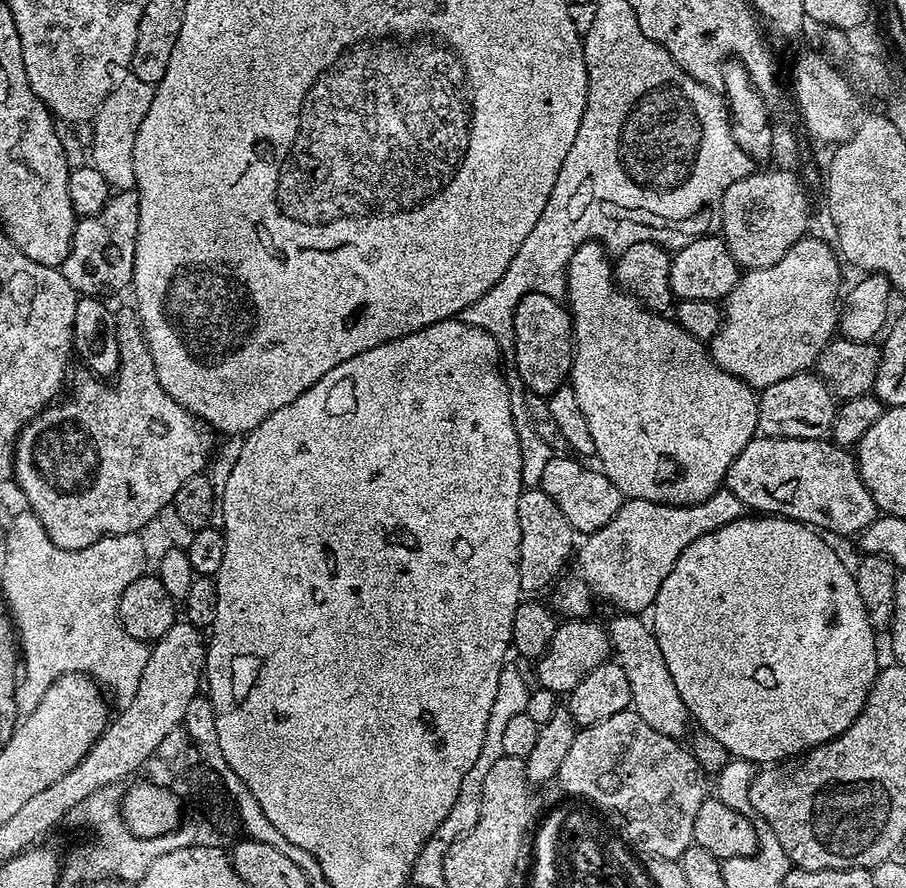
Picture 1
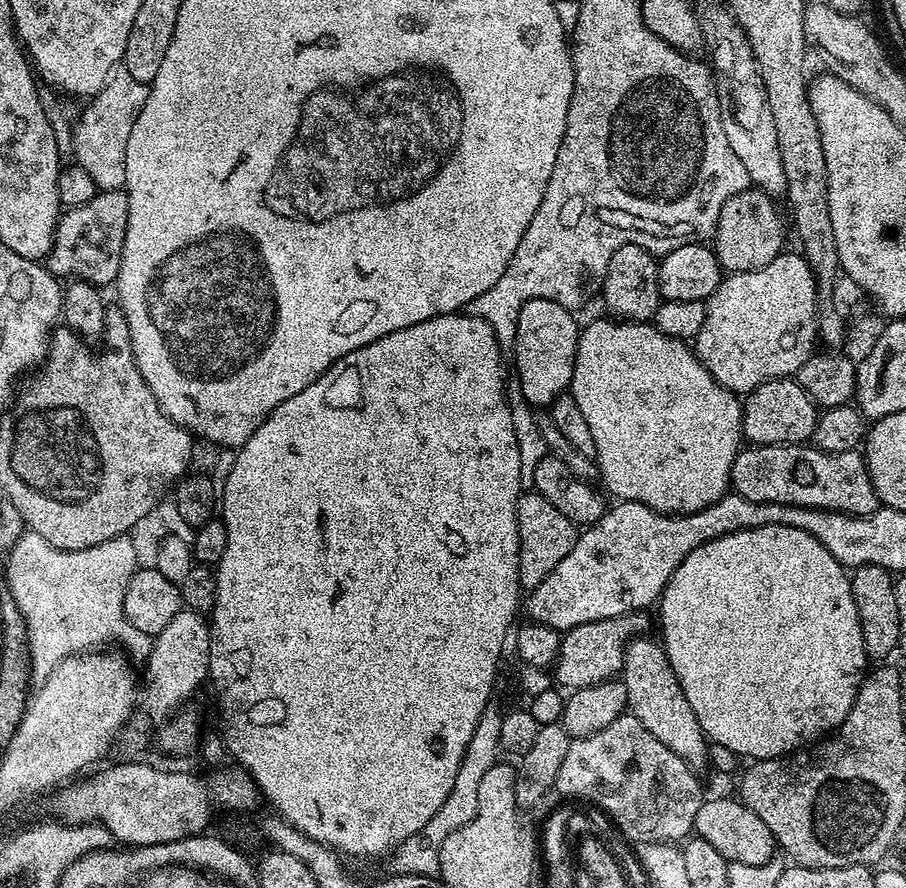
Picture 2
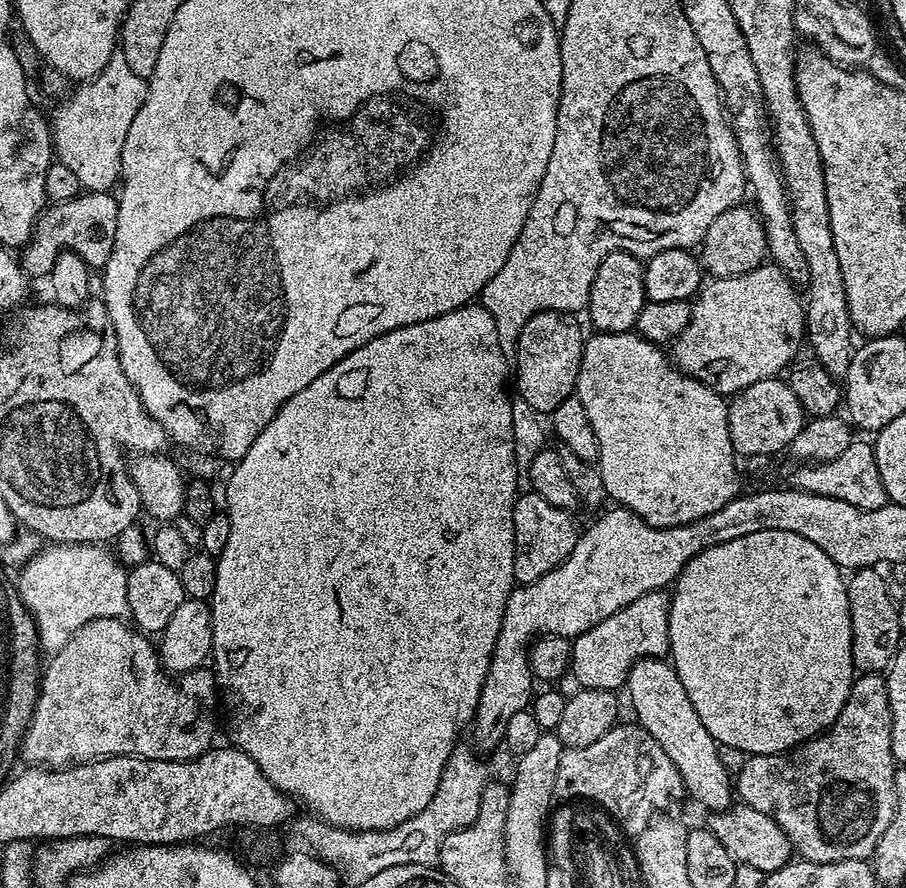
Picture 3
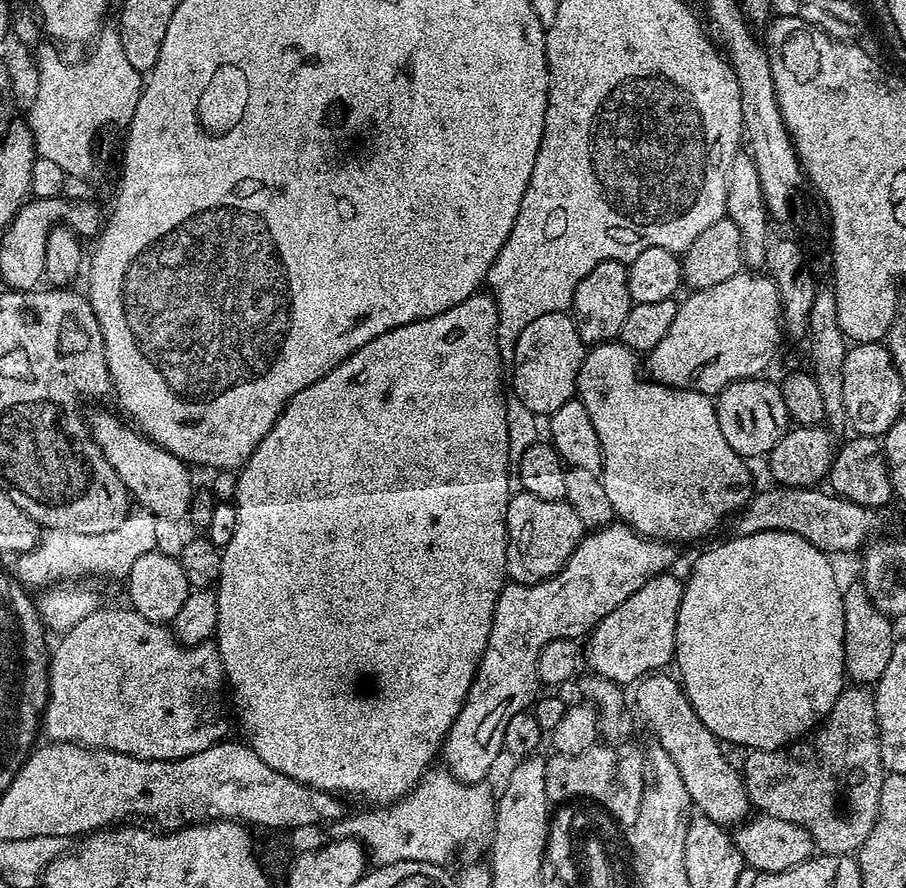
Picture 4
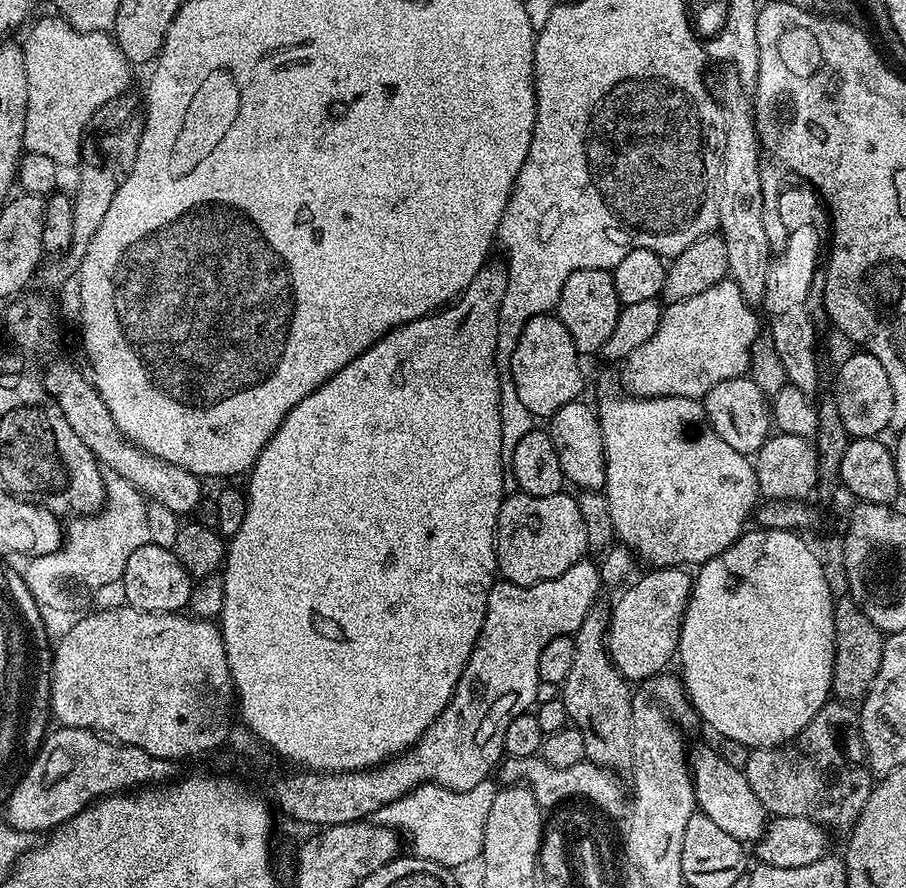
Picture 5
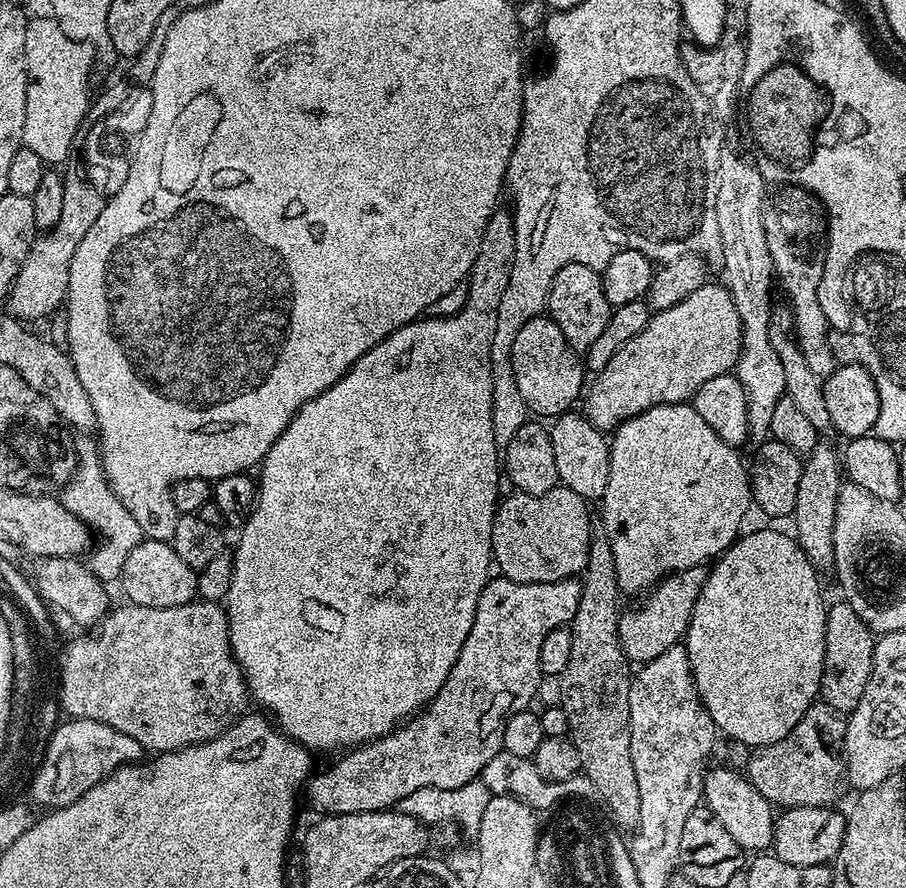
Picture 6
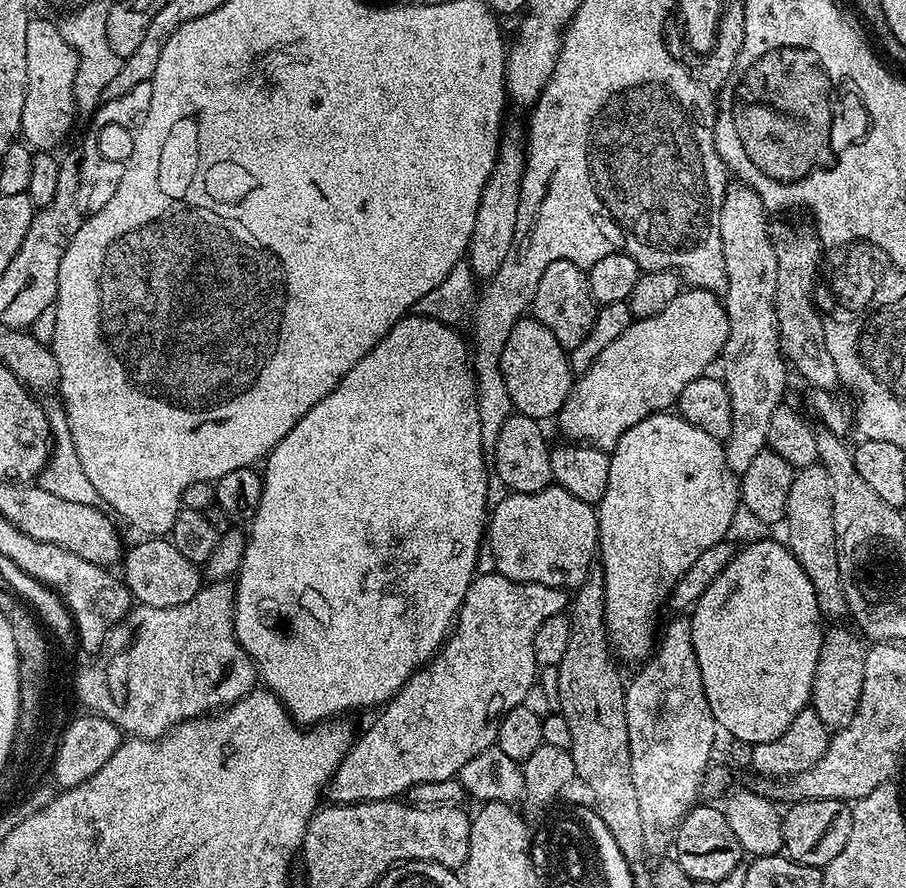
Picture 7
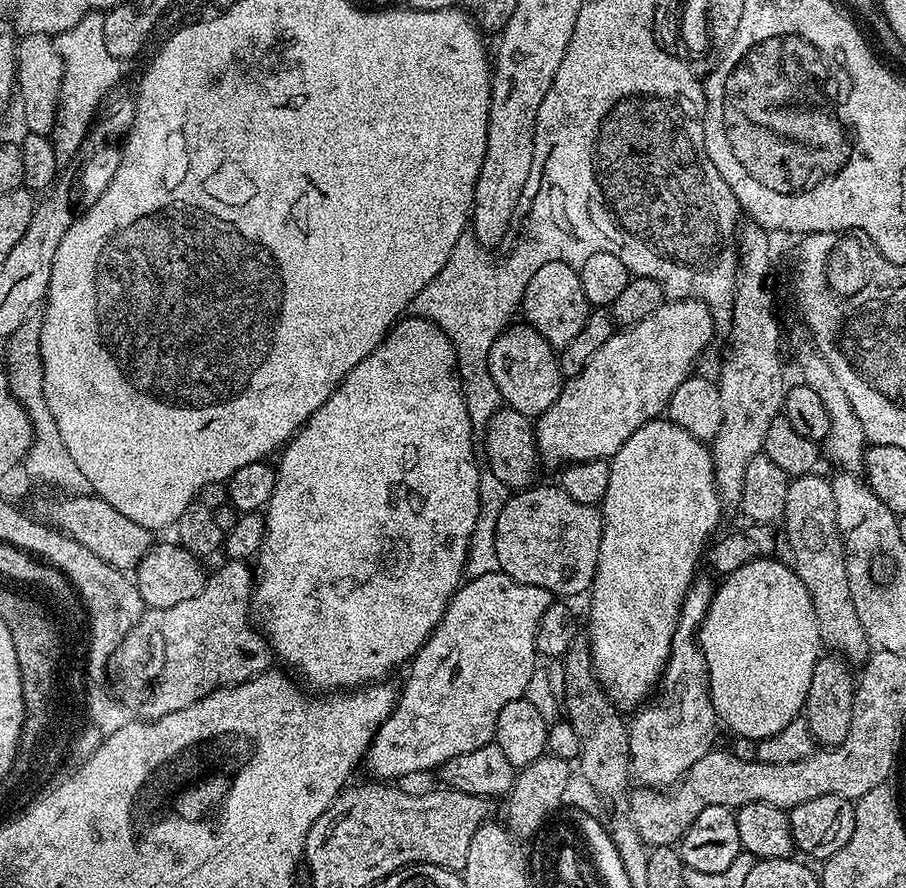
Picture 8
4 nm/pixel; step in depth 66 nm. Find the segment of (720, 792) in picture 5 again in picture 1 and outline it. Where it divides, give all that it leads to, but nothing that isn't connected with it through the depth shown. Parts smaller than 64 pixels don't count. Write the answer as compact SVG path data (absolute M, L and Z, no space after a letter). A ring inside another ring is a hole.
M616 614L612 621L607 621L614 660L622 666L622 670L626 670L626 678L630 681L631 711L637 712L642 722L658 730L658 734L680 740L690 732L686 702L682 702L682 694L678 694L678 686L674 686L670 670L666 670L666 658L662 658L662 650L658 650L656 635L652 633L651 627L645 621L643 624L640 619L636 614Z

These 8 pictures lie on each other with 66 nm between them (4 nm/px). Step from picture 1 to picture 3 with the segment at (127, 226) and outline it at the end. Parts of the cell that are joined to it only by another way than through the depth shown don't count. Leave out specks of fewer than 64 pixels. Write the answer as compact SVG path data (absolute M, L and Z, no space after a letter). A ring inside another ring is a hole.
M90 192L74 197L72 200L62 200L45 207L40 217L36 219L36 228L32 237L22 249L22 267L29 277L51 277L52 267L60 252L70 251L78 254L88 264L89 269L103 269L105 262L110 258L110 250L114 250L114 230L118 230L119 199L112 192Z

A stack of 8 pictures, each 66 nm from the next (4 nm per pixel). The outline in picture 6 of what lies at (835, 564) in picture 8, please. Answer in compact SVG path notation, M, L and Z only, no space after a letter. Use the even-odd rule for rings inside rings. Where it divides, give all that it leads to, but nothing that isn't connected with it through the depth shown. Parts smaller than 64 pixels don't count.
M817 442L804 460L802 479L798 482L798 502L794 502L791 515L791 519L796 520L794 539L817 570L831 569L834 565L834 526L841 483L841 453L837 449L835 452L828 442Z

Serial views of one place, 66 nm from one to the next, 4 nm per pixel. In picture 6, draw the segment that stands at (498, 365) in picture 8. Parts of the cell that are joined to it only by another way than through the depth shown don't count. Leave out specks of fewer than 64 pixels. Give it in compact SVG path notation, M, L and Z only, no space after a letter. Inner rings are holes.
M541 314L530 317L514 334L514 342L512 343L512 377L514 382L518 384L518 394L522 394L522 402L528 407L529 413L536 415L537 412L540 416L555 418L569 411L575 405L572 403L576 399L579 401L585 391L586 379L584 380L584 372L586 373L586 368L582 363L581 357L568 345L566 338L562 338L562 330L558 330L558 326L553 320L549 320L547 315Z

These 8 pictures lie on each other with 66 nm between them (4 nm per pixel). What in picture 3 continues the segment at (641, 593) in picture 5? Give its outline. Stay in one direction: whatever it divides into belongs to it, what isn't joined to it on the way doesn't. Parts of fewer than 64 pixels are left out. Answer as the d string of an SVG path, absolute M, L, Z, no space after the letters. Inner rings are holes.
M667 591L642 594L642 598L634 598L630 606L622 606L622 610L610 614L610 618L602 618L598 626L575 637L572 640L571 679L576 679L580 688L616 692L627 685L628 672L640 660L667 657L670 638L669 603Z

